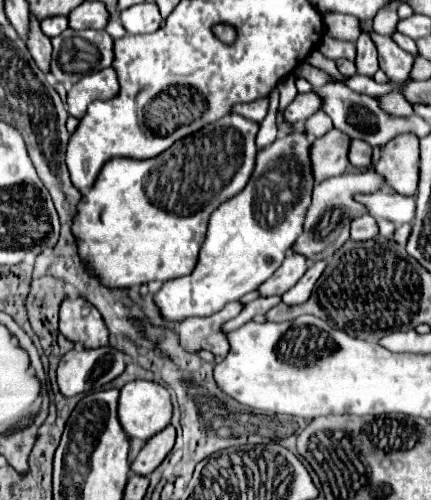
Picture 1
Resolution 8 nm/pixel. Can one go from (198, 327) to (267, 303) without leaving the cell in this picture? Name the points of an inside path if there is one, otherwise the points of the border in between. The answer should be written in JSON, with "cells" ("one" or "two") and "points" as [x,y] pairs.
{"cells":"two","points":[[227,333],[223,331],[223,325],[238,316],[243,306]]}

